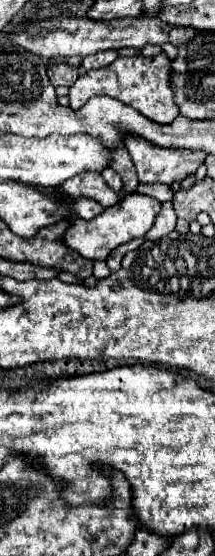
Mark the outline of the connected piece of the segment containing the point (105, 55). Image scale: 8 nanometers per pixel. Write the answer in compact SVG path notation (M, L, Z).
M101 51L101 53L95 53L95 55L89 55L83 59L83 71L89 71L89 69L101 69L101 67L107 67L111 65L115 59L119 57L117 51Z

